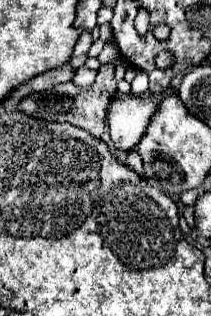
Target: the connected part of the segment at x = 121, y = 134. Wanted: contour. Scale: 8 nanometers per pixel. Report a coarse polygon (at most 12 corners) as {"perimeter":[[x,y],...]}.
{"perimeter":[[112,98],[108,126],[118,150],[136,148],[156,104]]}

